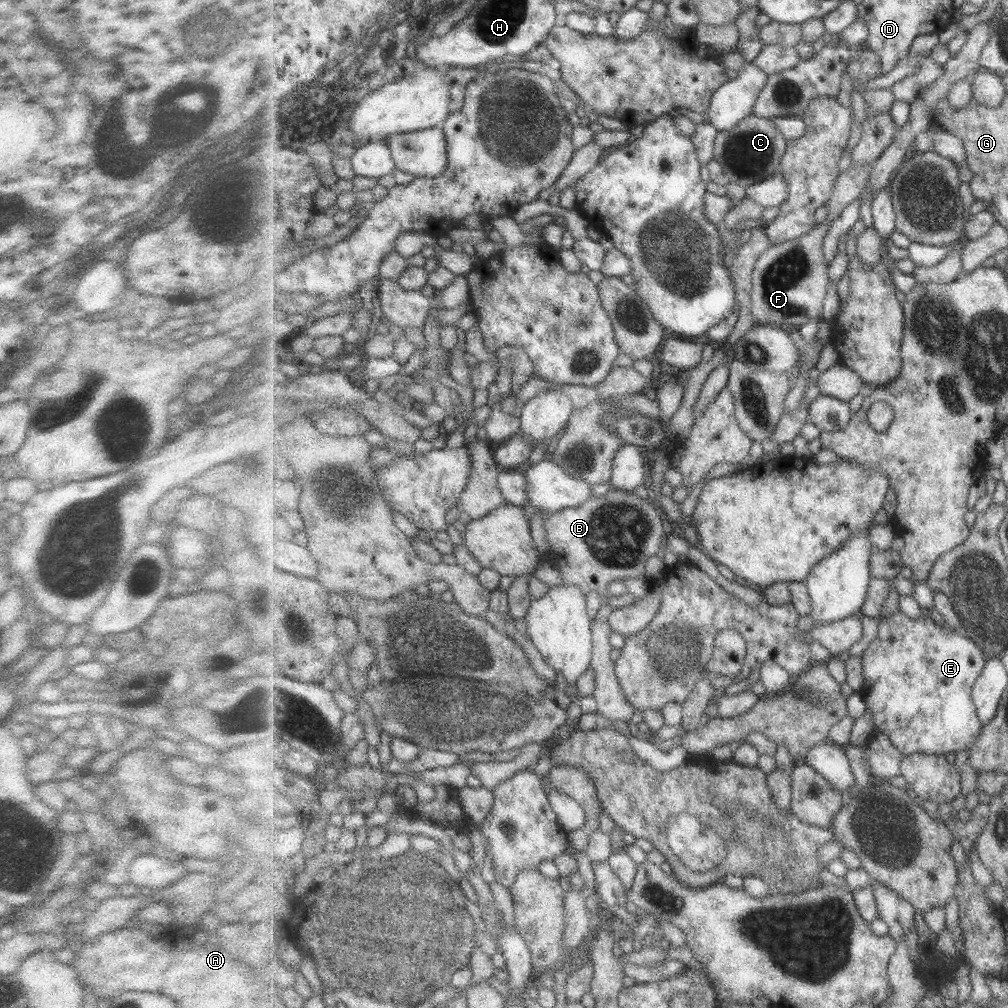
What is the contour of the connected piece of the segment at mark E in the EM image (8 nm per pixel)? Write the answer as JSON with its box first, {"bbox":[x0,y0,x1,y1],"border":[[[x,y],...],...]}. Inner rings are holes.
{"bbox":[861,611,988,756],"border":[[[897,611],[895,614],[884,613],[879,619],[877,637],[861,655],[864,677],[861,692],[868,708],[874,712],[877,731],[889,735],[905,756],[915,753],[956,754],[961,750],[969,754],[985,725],[977,712],[972,690],[984,672],[988,657],[963,631],[939,626],[929,617],[909,618]]]}

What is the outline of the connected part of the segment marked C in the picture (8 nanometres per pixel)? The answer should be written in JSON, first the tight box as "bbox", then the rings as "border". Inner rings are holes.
{"bbox":[715,115,788,188],"border":[[[755,115],[744,118],[731,130],[720,131],[716,138],[715,159],[722,164],[727,178],[744,188],[762,183],[779,172],[788,139],[776,127],[774,119]]]}

